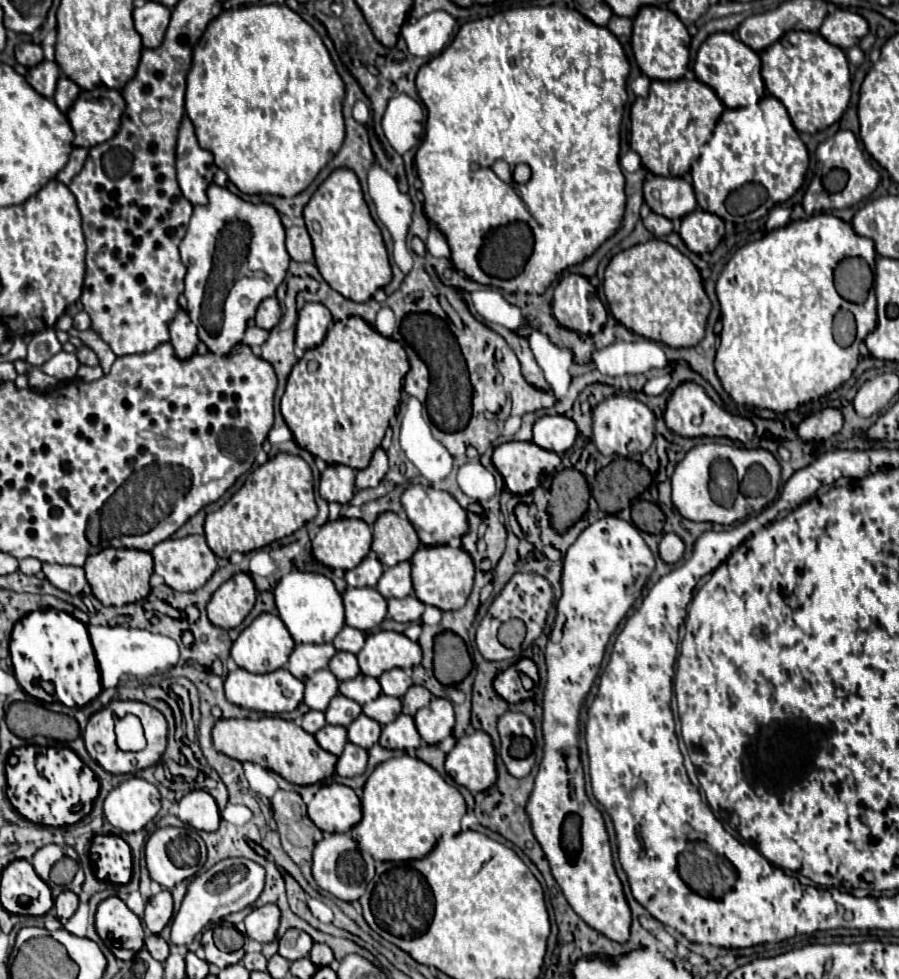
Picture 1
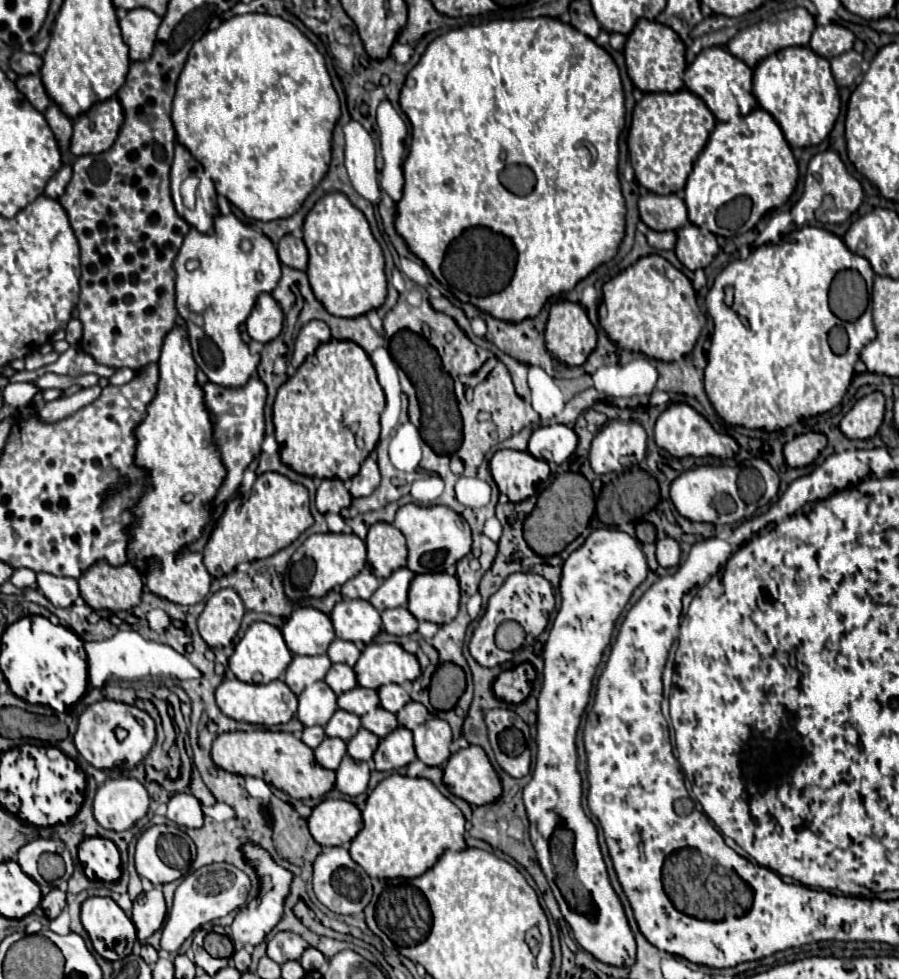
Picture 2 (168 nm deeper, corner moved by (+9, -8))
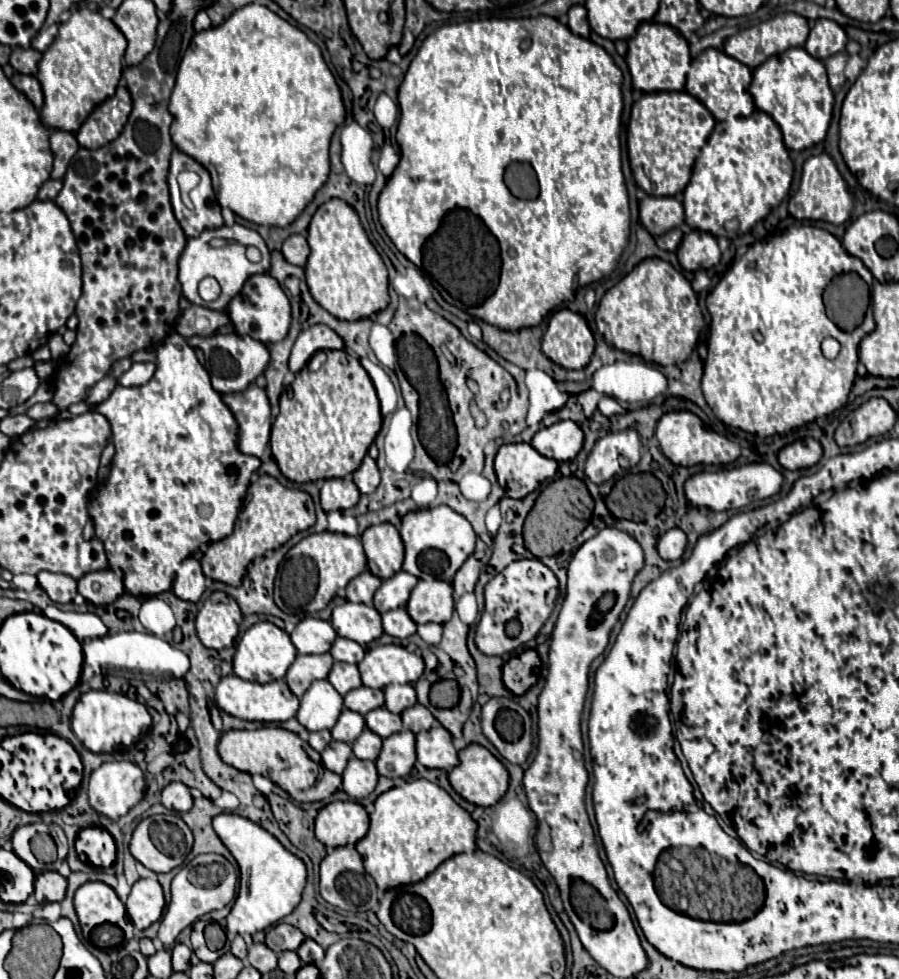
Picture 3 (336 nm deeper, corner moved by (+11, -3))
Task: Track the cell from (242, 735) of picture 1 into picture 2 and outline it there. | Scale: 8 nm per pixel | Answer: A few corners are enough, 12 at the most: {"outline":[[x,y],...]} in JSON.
{"outline":[[225,732],[213,762],[305,800],[335,784],[289,732]]}

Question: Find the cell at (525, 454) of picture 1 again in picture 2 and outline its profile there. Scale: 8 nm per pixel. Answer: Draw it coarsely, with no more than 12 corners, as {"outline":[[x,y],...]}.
{"outline":[[499,450],[489,462],[501,494],[523,502],[549,478],[529,452]]}

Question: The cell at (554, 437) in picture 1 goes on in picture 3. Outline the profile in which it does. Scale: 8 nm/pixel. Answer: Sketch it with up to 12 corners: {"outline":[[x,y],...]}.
{"outline":[[575,421],[541,429],[531,445],[555,461],[573,461],[583,447]]}

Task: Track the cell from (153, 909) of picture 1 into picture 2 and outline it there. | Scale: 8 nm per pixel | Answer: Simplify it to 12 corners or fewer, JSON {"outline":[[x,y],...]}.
{"outline":[[161,888],[133,902],[137,938],[145,940],[165,920]]}

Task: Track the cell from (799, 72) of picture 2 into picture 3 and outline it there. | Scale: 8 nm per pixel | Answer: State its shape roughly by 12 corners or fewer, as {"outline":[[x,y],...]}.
{"outline":[[787,49],[753,69],[755,107],[787,149],[825,139],[833,91],[823,63]]}

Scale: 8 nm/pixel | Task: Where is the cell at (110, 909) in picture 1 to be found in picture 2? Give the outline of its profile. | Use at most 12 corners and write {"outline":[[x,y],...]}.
{"outline":[[89,898],[81,922],[93,948],[131,954],[135,926],[111,898]]}

